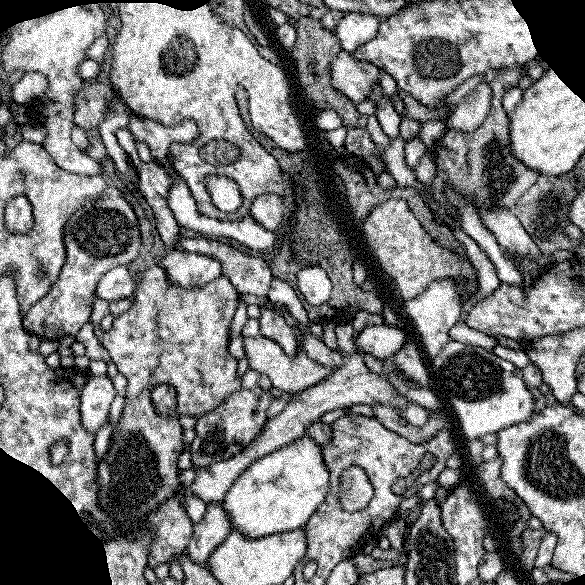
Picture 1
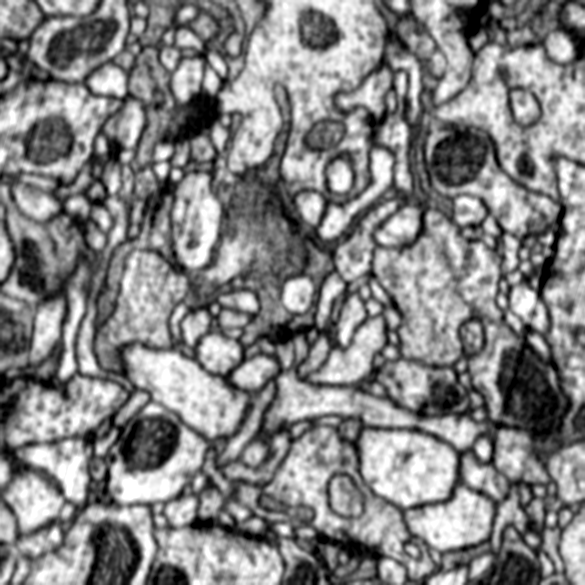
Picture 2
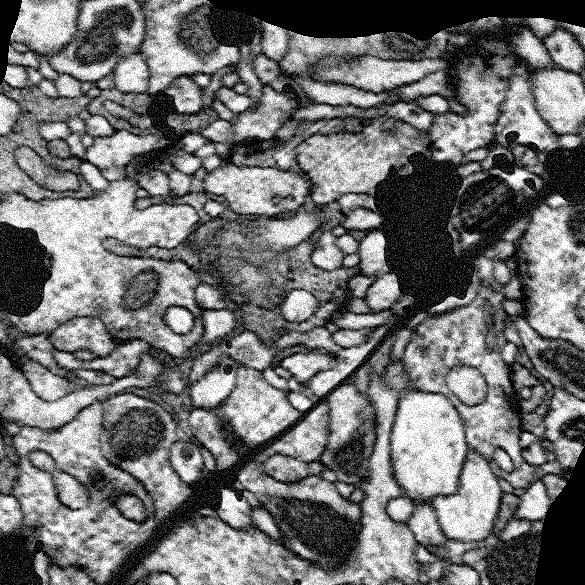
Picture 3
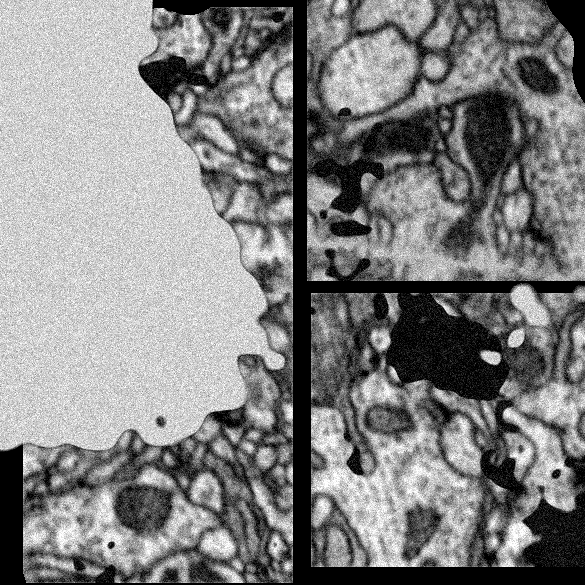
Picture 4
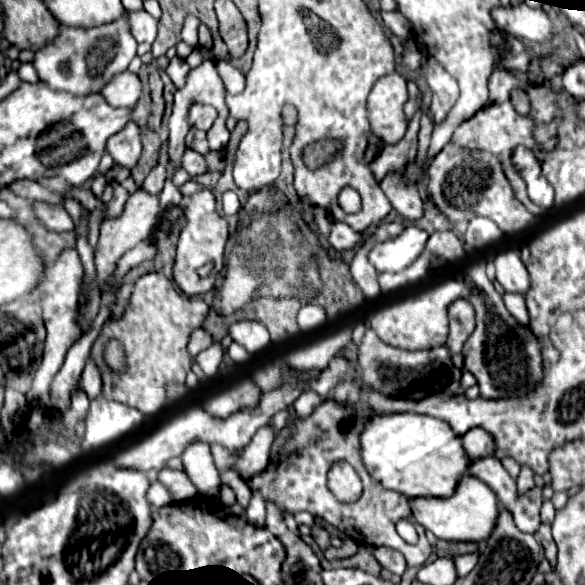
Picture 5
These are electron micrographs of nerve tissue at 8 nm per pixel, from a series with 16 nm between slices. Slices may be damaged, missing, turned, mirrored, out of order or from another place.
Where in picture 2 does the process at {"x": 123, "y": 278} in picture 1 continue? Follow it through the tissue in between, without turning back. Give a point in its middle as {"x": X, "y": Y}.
{"x": 468, "y": 211}

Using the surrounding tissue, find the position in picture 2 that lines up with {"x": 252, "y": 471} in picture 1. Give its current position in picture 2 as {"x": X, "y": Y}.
{"x": 420, "y": 437}

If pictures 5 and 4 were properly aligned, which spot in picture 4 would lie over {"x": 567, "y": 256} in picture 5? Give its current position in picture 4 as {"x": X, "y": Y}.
{"x": 575, "y": 212}

